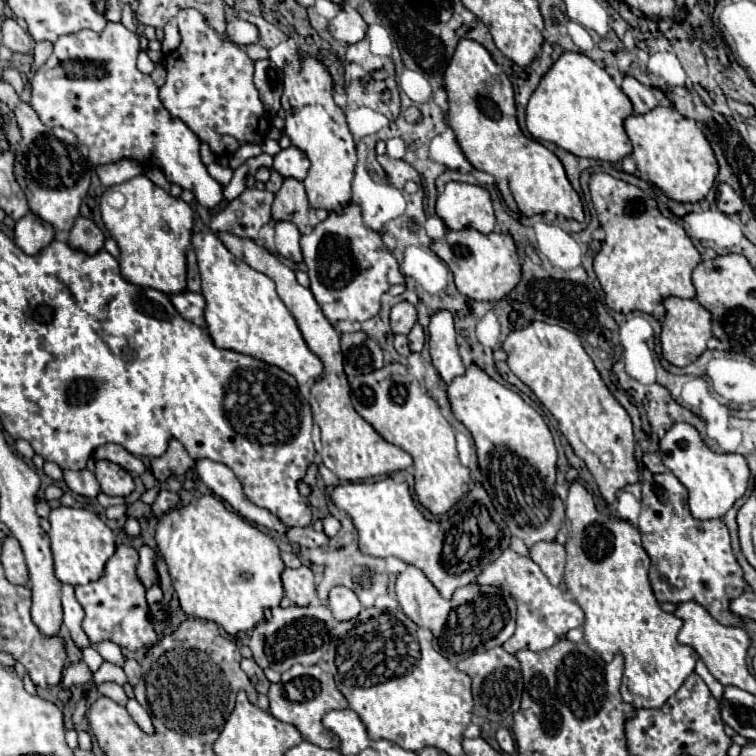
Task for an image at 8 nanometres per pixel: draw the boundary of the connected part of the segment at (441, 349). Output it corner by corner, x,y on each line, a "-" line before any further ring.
438,311
430,319
430,355
432,365
444,383
450,383
454,377
466,373
466,367
458,355
452,315
448,311

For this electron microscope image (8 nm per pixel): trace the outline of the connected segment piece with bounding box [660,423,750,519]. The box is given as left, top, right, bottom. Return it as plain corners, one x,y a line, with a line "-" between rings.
676,423
660,441
660,457
670,473
678,477
678,481
688,489
688,507
696,519
720,519
726,511
744,495
750,469
742,455
738,453
714,453
698,429
690,423

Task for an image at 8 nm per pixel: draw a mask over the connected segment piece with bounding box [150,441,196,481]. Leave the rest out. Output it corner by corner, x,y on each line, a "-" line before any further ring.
170,441
168,451
162,457
156,457
150,461
152,473
158,481
166,481
168,477
174,477
174,475
184,475
186,471
194,469
194,465
196,461
188,455
184,445
178,441

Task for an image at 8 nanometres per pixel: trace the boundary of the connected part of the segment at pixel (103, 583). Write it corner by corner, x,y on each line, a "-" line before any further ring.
118,545
118,551
112,555
110,563
106,563
102,579
88,583
84,587
74,587
76,599
86,611
82,629
92,643
108,639
120,647
136,651
140,647
152,647
158,641
150,621
146,587
136,579
136,563
138,563
138,551
132,549
130,545

